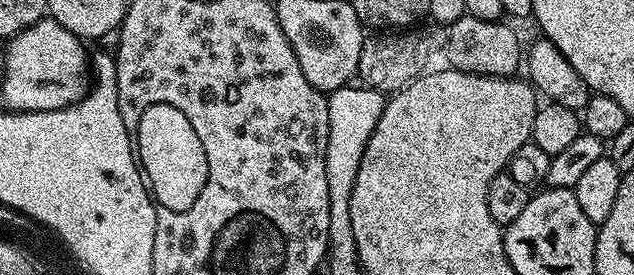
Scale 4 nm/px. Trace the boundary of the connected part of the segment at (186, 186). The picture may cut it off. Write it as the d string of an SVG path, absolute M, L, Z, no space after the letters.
M168 106L144 108L140 132L134 132L131 138L136 138L134 156L154 210L182 210L190 206L204 182L206 162L196 134L180 112Z

